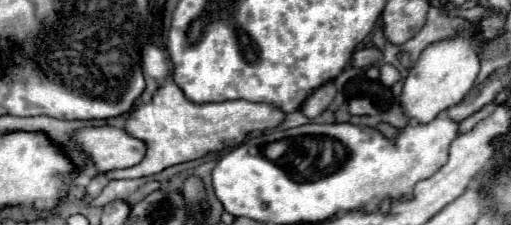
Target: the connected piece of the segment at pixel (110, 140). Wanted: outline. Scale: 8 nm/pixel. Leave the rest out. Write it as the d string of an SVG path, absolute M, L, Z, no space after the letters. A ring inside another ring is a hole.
M114 126L80 128L70 134L76 148L84 152L98 172L130 168L144 158L144 142Z

